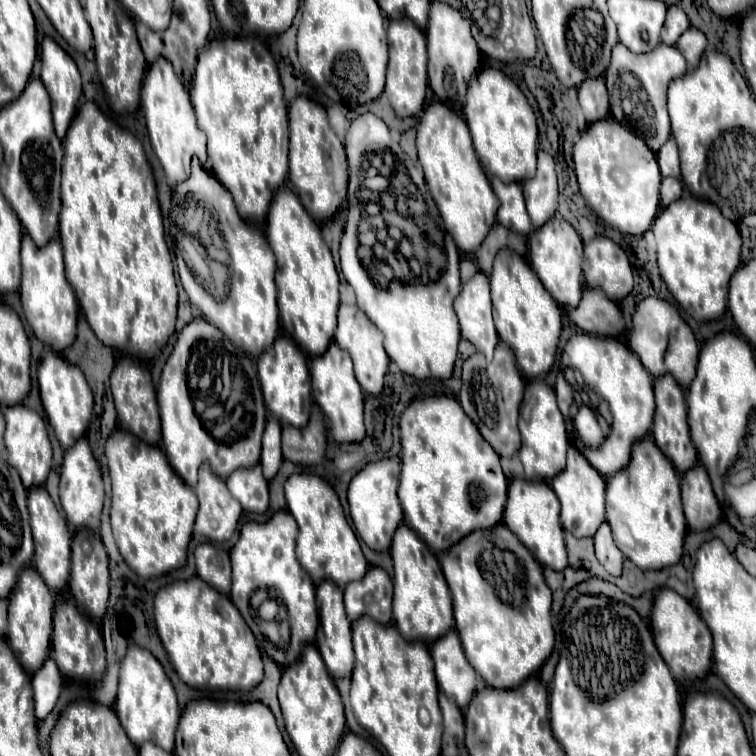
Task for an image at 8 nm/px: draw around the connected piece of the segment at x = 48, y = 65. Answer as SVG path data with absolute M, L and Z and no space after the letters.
M50 36L42 40L42 74L50 100L58 138L66 136L68 124L76 114L76 102L82 94L82 76L72 56Z

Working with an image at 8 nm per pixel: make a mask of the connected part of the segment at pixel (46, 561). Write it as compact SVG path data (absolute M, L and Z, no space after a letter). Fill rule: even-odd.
M32 488L28 492L28 512L30 512L30 526L32 526L32 536L34 536L34 558L32 564L52 590L62 590L68 582L68 572L70 572L70 540L72 534L68 530L66 520L58 512L56 504L52 502L50 494L46 488Z

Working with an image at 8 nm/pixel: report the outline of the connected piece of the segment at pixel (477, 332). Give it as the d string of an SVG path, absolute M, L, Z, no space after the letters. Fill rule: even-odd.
M476 272L462 286L454 302L454 310L460 320L462 336L470 340L486 358L492 358L492 352L498 344L498 332L492 320L488 278L482 272Z

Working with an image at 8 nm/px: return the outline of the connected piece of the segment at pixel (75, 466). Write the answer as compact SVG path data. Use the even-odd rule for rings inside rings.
M80 438L64 454L64 464L60 474L60 504L66 512L66 520L72 526L90 528L90 530L96 530L100 526L100 516L104 506L104 484L102 484L102 474L94 460L92 448L86 438Z

